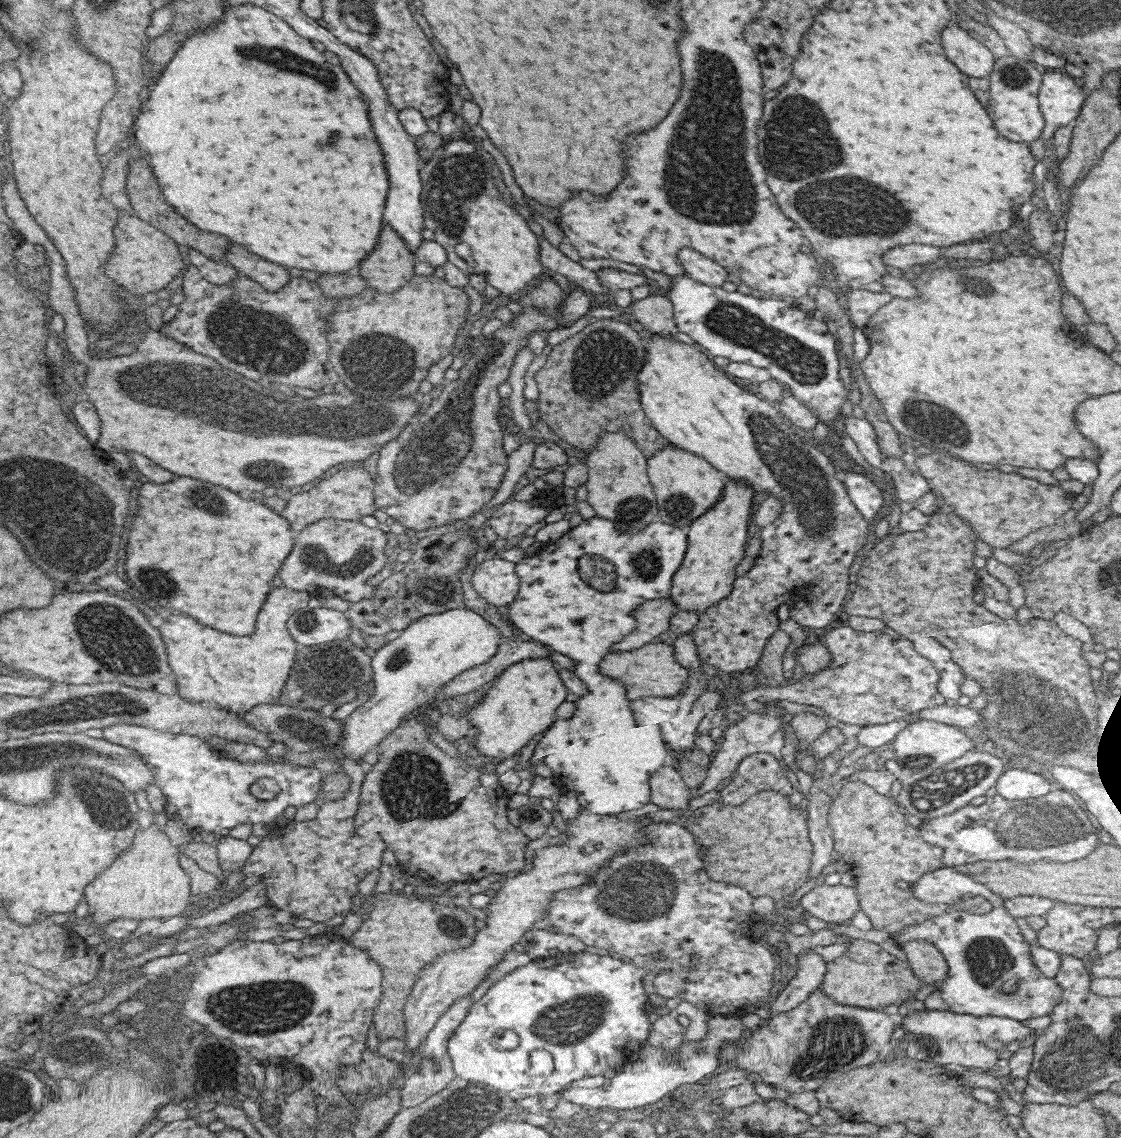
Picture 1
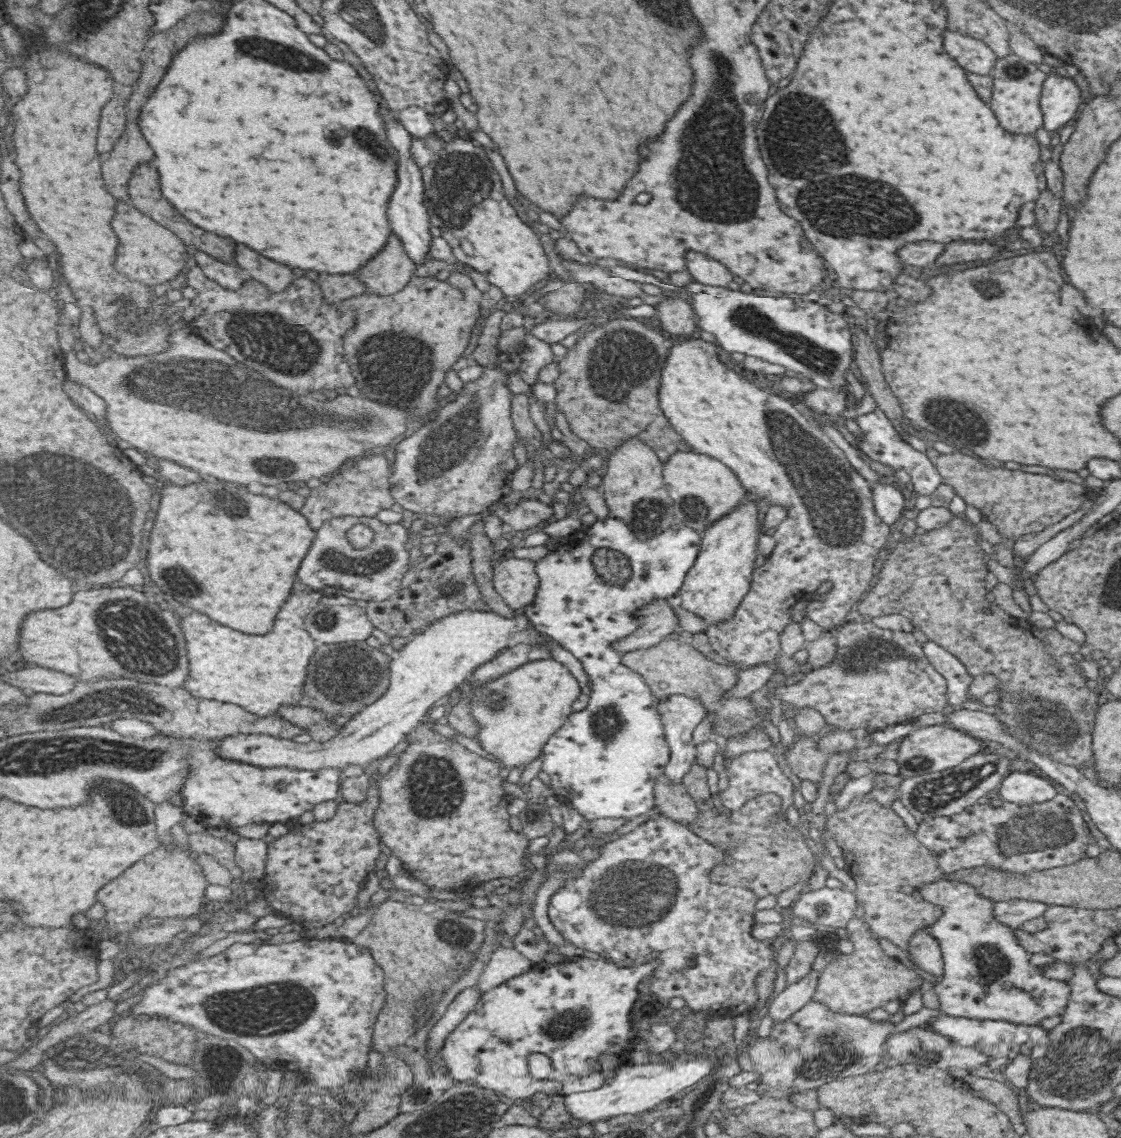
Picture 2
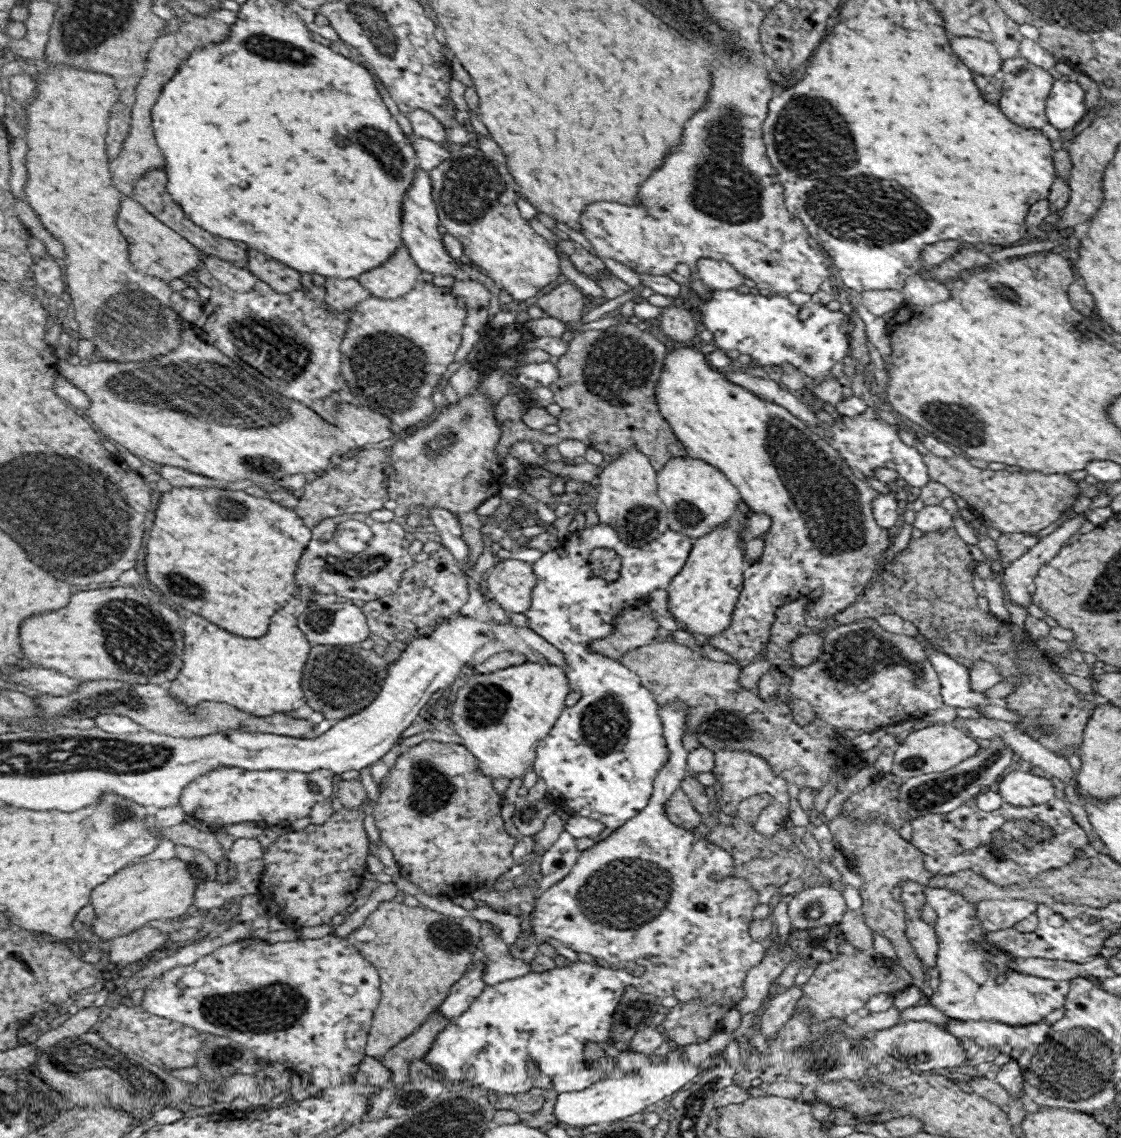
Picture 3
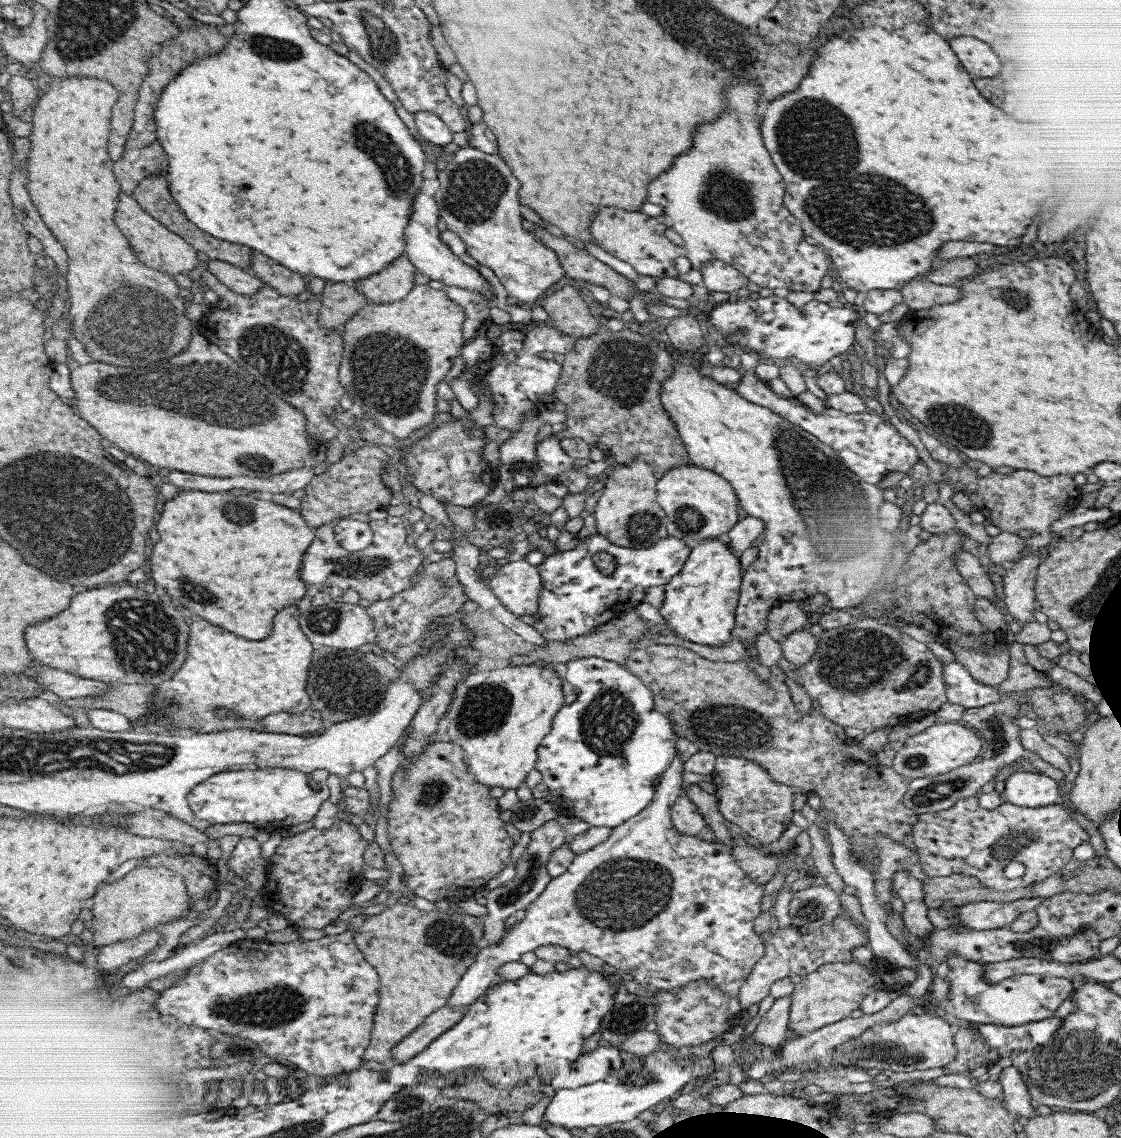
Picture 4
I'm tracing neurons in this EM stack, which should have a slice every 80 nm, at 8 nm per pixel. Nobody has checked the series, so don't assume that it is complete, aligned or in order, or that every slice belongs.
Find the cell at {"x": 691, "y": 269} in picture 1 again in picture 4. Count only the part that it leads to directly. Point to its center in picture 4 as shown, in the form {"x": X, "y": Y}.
{"x": 717, "y": 277}

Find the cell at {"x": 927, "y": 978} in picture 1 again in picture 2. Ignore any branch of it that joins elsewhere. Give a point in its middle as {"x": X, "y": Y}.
{"x": 924, "y": 952}

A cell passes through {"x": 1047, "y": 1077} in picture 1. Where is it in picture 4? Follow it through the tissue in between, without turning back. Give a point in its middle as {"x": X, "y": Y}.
{"x": 1104, "y": 1040}

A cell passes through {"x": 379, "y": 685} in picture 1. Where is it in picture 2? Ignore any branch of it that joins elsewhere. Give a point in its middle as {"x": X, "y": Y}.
{"x": 429, "y": 668}

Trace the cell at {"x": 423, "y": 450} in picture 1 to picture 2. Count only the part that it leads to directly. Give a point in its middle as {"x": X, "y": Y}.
{"x": 463, "y": 462}

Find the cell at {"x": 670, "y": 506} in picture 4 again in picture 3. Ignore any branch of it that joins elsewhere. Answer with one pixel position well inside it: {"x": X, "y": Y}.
{"x": 698, "y": 498}

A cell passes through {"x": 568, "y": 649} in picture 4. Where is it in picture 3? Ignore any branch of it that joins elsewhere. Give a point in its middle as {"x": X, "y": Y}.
{"x": 636, "y": 627}

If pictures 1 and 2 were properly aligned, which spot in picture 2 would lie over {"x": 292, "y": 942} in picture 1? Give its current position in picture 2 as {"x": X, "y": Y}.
{"x": 291, "y": 945}

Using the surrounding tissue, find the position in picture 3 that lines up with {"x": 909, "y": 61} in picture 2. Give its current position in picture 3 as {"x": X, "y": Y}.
{"x": 916, "y": 61}

